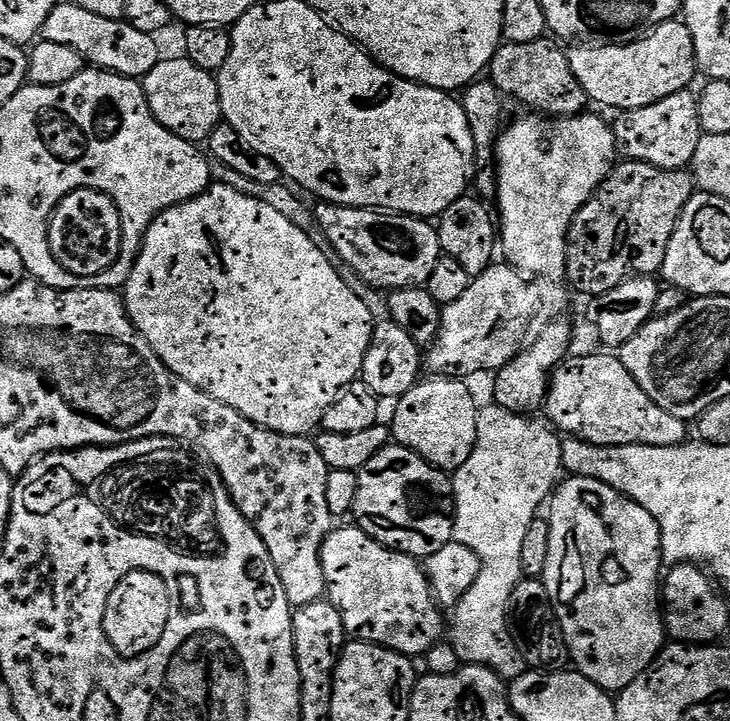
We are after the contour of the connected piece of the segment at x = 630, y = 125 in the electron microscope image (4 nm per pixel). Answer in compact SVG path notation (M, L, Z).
M685 90L678 94L670 94L670 98L654 102L654 106L630 110L619 118L621 120L615 121L614 124L616 142L627 159L677 170L687 169L691 165L694 150L698 150L698 142L702 135L698 122L698 96L695 91Z

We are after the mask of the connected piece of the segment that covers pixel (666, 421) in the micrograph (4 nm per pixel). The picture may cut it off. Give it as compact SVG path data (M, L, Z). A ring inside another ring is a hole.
M612 354L604 355L608 356L565 359L552 373L546 401L547 419L565 437L598 446L678 446L685 443L689 439L689 425L674 418L674 414L666 414L662 406L654 403L642 386L634 382L630 370L622 366L620 359Z

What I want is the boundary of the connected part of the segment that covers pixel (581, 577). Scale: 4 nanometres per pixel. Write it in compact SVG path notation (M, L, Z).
M568 476L557 487L550 497L550 508L552 513L546 516L549 524L549 554L546 557L545 570L543 574L546 590L552 593L552 609L556 612L556 620L560 623L560 629L564 635L564 645L568 647L568 656L573 660L575 671L581 672L587 680L594 682L609 694L618 694L638 674L642 674L655 661L660 649L666 644L666 629L664 627L664 614L662 611L662 557L660 555L660 531L658 522L638 506L630 498L623 496L618 490L598 482L594 478L582 478L581 476Z

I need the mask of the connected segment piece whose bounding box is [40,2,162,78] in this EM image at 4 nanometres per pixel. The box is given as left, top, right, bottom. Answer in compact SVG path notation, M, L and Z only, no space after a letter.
M57 2L54 10L50 10L50 18L46 18L46 26L42 26L40 36L62 46L74 46L74 50L78 50L78 54L82 54L91 67L117 72L119 76L143 78L162 59L160 48L156 45L157 37L142 34L142 30L134 30L134 26L130 26L124 19L102 18L70 2Z

